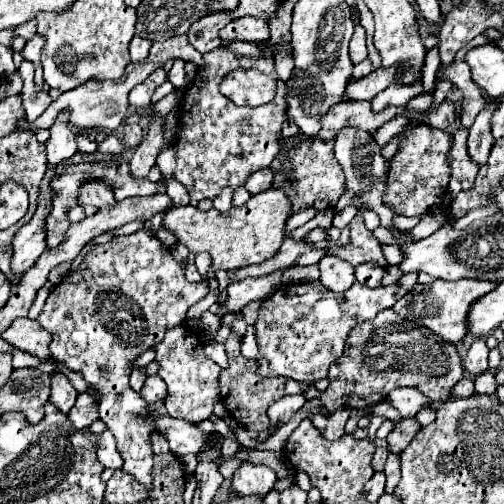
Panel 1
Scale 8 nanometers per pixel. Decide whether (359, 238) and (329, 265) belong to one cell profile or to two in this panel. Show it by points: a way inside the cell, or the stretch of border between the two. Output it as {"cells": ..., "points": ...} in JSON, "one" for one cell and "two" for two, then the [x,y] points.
{"cells":"two","points":[[325,255],[337,256],[339,259],[346,260],[347,263],[350,263],[352,266],[355,267]]}

